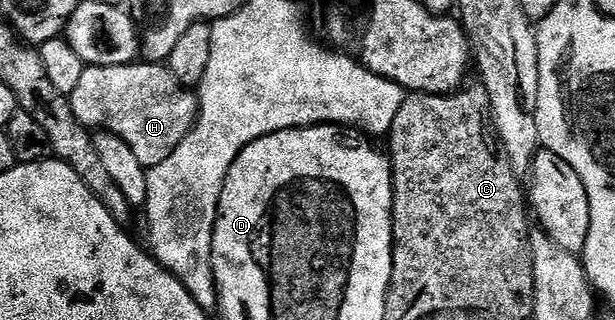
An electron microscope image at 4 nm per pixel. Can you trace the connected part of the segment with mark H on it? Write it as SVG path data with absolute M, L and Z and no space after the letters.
M144 60L127 66L86 66L75 92L67 97L82 126L93 132L104 127L119 136L147 168L163 164L197 123L196 93L178 84L164 65Z

